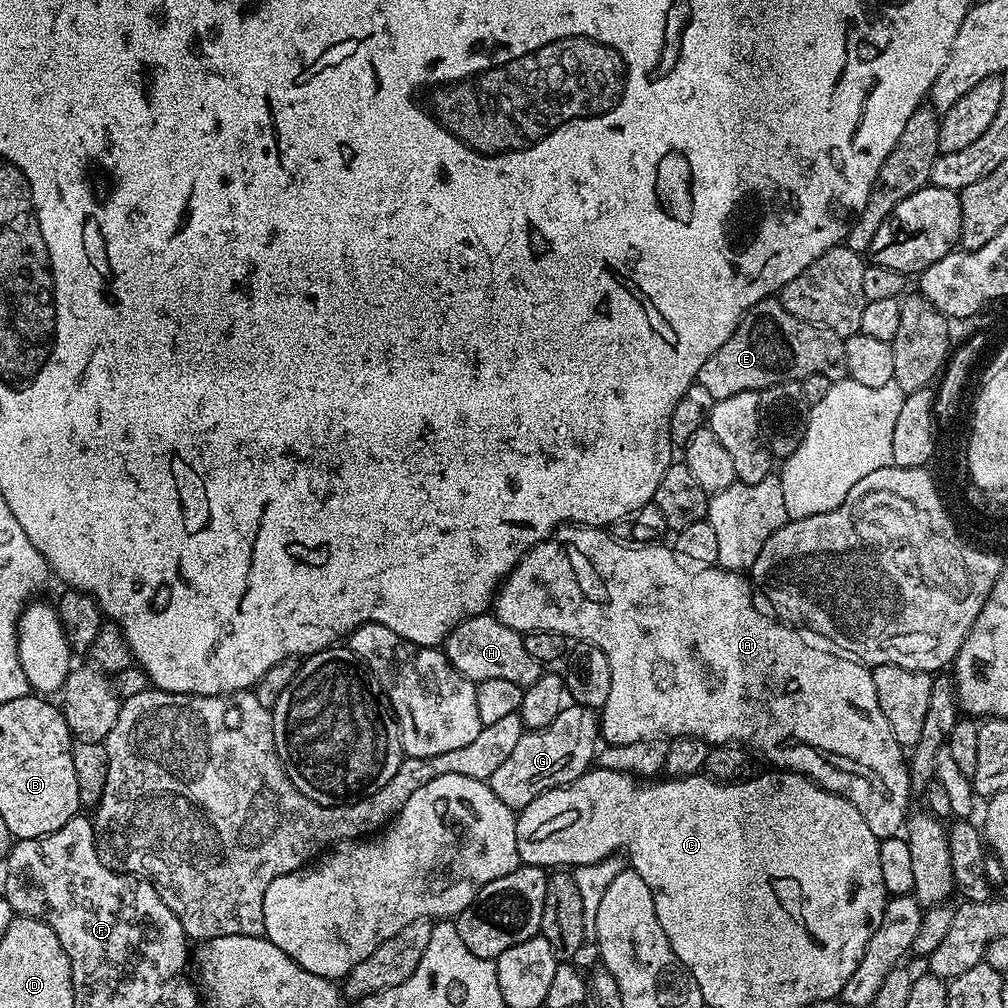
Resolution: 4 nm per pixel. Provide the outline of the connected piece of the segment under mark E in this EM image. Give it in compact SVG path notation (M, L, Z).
M769 298L750 306L750 310L738 322L734 334L702 362L702 370L698 370L696 383L706 386L706 391L712 395L713 401L730 398L743 392L763 392L765 388L775 384L799 382L810 374L822 374L832 381L843 380L848 376L846 366L845 337L834 334L834 330L826 330L817 324L806 322L802 318L794 318L790 310L781 306L779 299Z

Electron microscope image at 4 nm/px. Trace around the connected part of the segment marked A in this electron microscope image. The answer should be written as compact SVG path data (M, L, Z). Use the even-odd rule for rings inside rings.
M561 526L547 536L540 544L536 544L522 559L519 564L513 566L511 572L508 573L503 584L500 585L494 597L494 615L496 619L501 620L506 626L510 626L518 633L537 632L538 630L550 630L562 634L569 641L583 642L585 644L593 644L598 646L598 650L602 650L602 654L606 654L606 658L610 662L610 698L604 704L602 711L599 713L598 719L600 721L599 735L602 737L605 745L609 744L629 744L630 742L638 742L639 740L654 740L657 738L675 738L677 736L693 736L699 740L706 741L709 746L732 746L740 745L747 746L753 753L761 752L766 759L769 760L769 765L775 766L780 770L787 770L790 772L799 772L800 775L808 777L809 780L825 788L828 792L837 792L842 798L850 801L858 810L858 814L862 814L862 818L866 818L866 826L870 826L870 830L874 830L874 834L878 838L886 836L897 835L905 827L906 821L910 815L910 807L908 808L908 796L910 797L910 777L908 775L909 761L906 759L905 749L898 742L898 738L894 738L894 730L890 730L890 722L886 722L886 714L882 714L882 710L878 706L878 694L874 690L874 678L871 671L865 665L861 664L859 660L847 655L837 654L835 651L823 652L820 648L815 648L812 644L807 644L802 637L799 636L795 627L789 626L787 623L779 622L775 624L768 616L763 616L758 609L752 605L752 591L754 592L753 585L741 573L729 572L726 568L719 566L700 566L695 570L697 572L687 572L683 568L685 565L678 559L677 553L671 547L663 548L663 543L657 542L654 544L620 544L616 539L611 536L604 528L589 528L587 526ZM708 668L712 672L716 672L716 676L721 680L724 685L721 686L717 692L711 692L708 689Z

